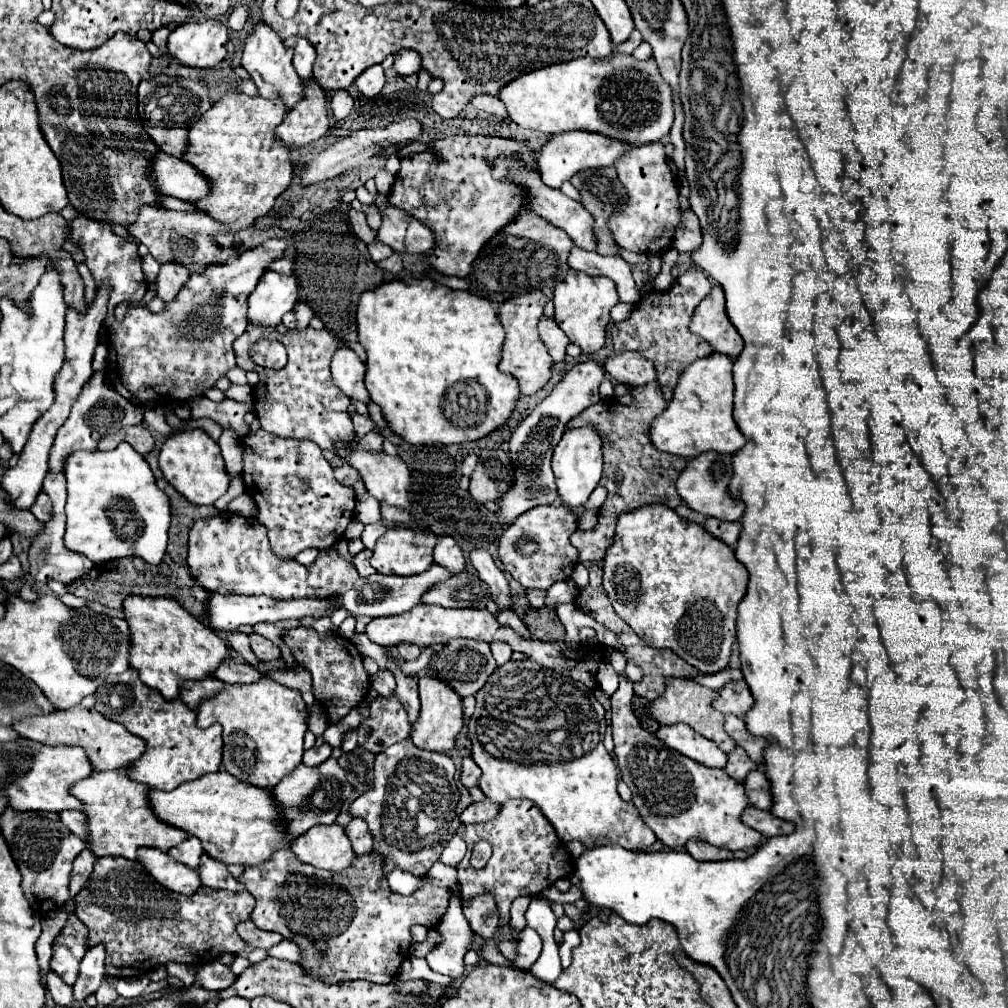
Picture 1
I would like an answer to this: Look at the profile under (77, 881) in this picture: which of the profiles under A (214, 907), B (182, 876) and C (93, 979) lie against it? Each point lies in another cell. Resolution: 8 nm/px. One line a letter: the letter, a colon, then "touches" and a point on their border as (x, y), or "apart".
A: touches (87, 879)
B: apart
C: apart

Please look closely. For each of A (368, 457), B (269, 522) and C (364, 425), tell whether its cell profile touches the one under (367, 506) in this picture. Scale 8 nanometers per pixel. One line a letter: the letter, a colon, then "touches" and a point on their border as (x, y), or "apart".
A: touches (374, 497)
B: touches (354, 508)
C: apart

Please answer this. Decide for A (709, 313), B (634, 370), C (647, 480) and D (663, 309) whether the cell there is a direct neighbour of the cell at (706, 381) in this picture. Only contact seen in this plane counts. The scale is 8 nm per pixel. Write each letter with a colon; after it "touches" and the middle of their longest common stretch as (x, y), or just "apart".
A: touches (725, 354)
B: apart
C: touches (654, 445)
D: touches (682, 372)

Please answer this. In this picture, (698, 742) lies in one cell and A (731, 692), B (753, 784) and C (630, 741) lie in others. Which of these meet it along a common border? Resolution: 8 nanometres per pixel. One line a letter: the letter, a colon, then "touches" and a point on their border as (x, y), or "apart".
A: apart
B: apart
C: touches (686, 755)

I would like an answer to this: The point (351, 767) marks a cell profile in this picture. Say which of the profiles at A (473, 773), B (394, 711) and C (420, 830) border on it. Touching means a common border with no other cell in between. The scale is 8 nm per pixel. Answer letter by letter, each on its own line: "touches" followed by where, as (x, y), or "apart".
A: apart
B: touches (367, 749)
C: touches (373, 777)

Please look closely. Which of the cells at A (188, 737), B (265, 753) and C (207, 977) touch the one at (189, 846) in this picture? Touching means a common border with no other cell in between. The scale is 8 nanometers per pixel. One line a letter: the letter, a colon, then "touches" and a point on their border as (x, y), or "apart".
A: apart
B: apart
C: apart

